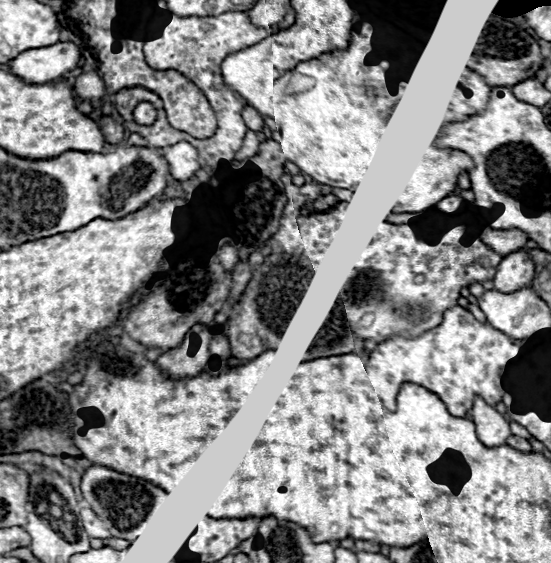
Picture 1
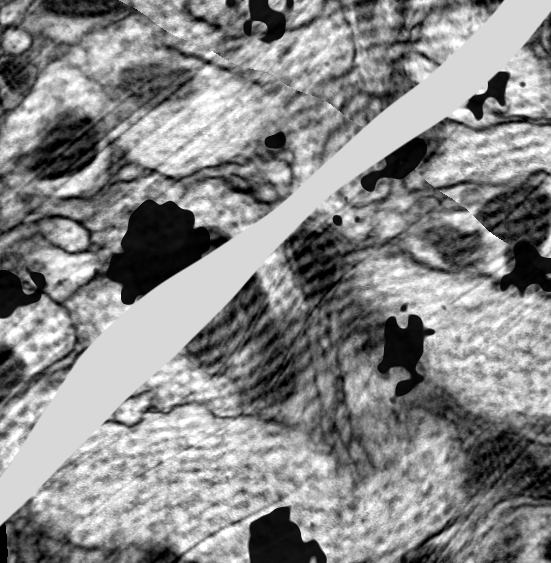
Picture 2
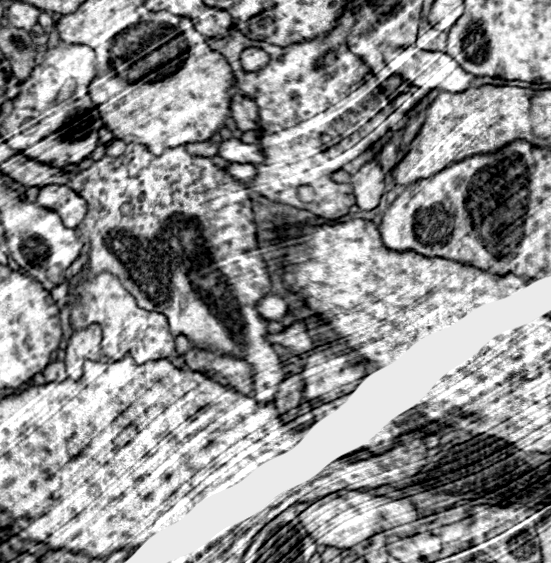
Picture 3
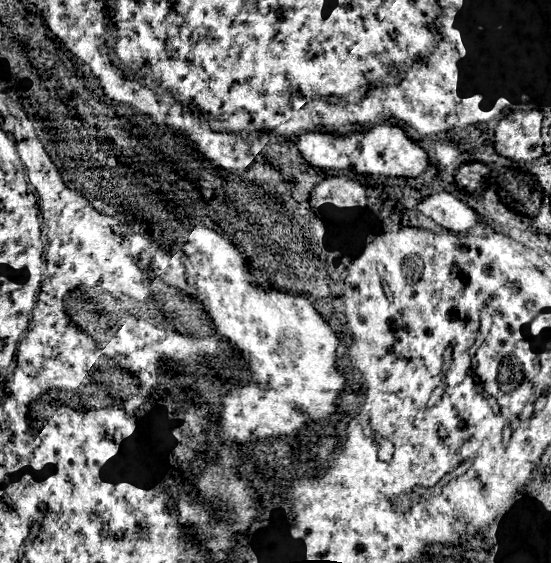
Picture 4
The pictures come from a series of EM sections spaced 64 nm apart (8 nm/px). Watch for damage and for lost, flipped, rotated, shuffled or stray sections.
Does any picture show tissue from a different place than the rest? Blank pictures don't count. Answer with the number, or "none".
4

